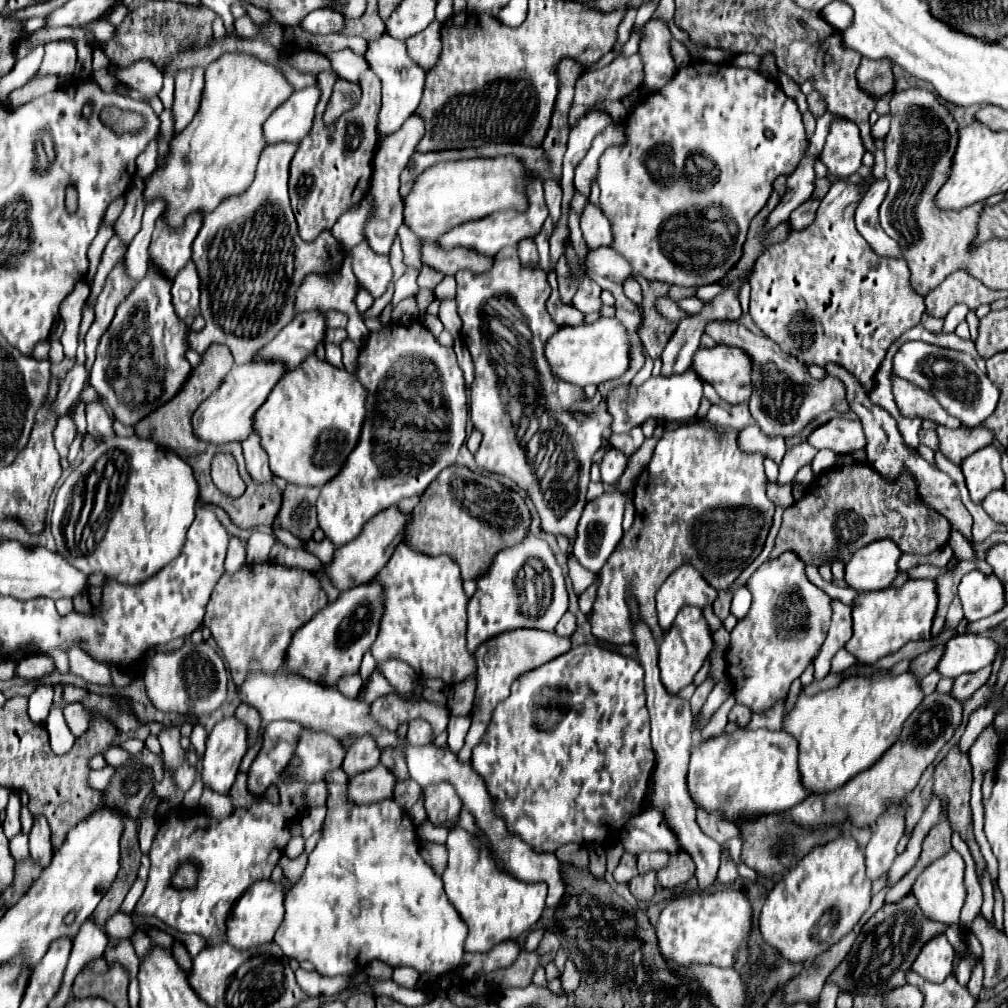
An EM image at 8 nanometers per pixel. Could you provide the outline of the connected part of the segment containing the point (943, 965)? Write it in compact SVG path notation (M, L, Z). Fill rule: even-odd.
M937 936L937 940L931 940L921 950L921 956L917 956L913 964L913 972L927 982L941 984L953 972L953 960L955 950L947 942L947 936Z

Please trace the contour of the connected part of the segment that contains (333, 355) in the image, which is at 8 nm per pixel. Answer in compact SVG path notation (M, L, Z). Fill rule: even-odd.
M325 344L325 360L335 368L343 368L341 362L341 348L337 344Z

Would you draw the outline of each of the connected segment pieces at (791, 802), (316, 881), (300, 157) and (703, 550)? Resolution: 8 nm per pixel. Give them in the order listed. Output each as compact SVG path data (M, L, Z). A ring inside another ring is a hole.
M737 730L733 734L721 734L707 742L693 744L691 762L689 762L689 778L687 778L689 794L705 812L723 812L727 820L733 822L733 816L759 816L761 812L789 812L801 804L811 792L801 784L801 772L797 768L797 740L785 732L771 730Z
M339 768L327 778L329 800L323 836L309 854L309 864L301 878L285 896L285 920L281 922L275 942L283 954L297 960L309 960L317 974L337 976L353 974L361 968L361 950L367 948L367 964L381 960L393 968L411 966L417 972L445 974L457 968L463 958L467 936L465 922L457 916L443 892L443 880L419 856L419 836L411 818L393 798L377 804L349 804L345 800L347 776Z
M325 70L319 74L317 82L321 84L323 94L317 104L317 116L311 132L301 140L291 162L291 178L289 178L291 208L297 218L299 236L305 242L313 242L321 232L331 230L337 218L353 206L353 192L355 192L355 204L359 204L359 200L369 190L369 180L373 172L369 170L369 164L373 162L377 150L377 114L381 108L381 82L371 70L363 72L359 78L359 86L363 92L359 104L353 110L345 112L335 124L325 126L323 112L331 98L333 84L337 80L339 74L335 70Z
M697 420L693 424L665 432L657 442L651 462L639 474L633 488L633 504L637 508L635 522L619 544L619 556L613 552L609 564L601 569L601 584L597 588L597 598L591 612L591 632L595 638L609 644L633 644L633 622L627 600L635 598L639 604L641 620L651 628L653 636L657 638L655 642L659 644L663 630L657 622L655 592L673 570L683 564L693 564L715 590L721 590L729 588L739 578L739 574L759 556L773 522L775 506L765 496L765 456L759 452L743 452L737 444L737 436L737 428L719 426L709 420Z

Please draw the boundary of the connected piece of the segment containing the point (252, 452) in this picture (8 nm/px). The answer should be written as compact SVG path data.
M249 434L243 442L243 456L247 462L247 472L251 474L253 480L257 482L271 482L273 474L269 472L267 464L267 452L261 448L261 438L259 434Z

